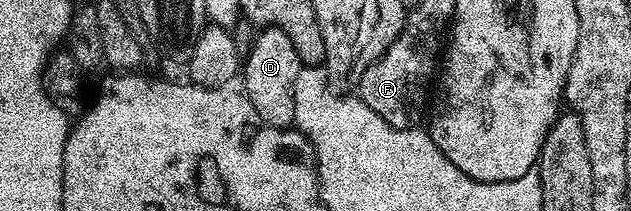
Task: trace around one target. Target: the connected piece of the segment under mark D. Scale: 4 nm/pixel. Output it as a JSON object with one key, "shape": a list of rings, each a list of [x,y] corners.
{"shape":[[[275,26],[257,31],[250,51],[245,51],[241,63],[242,86],[246,98],[270,126],[286,128],[294,121],[294,81],[300,69],[300,59],[290,37]]]}

